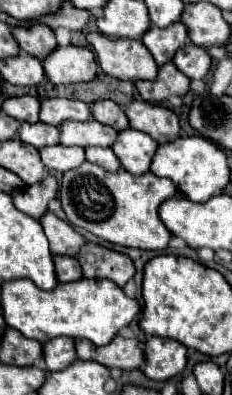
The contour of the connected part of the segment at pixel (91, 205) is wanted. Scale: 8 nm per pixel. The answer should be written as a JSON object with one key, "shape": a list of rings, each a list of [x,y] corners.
{"shape":[[[84,161],[80,167],[64,173],[58,195],[66,219],[74,227],[82,227],[114,245],[154,251],[168,247],[172,235],[158,217],[160,203],[176,195],[176,187],[168,179],[154,177],[150,171],[142,175],[132,175],[126,169],[106,171],[100,165]]]}

